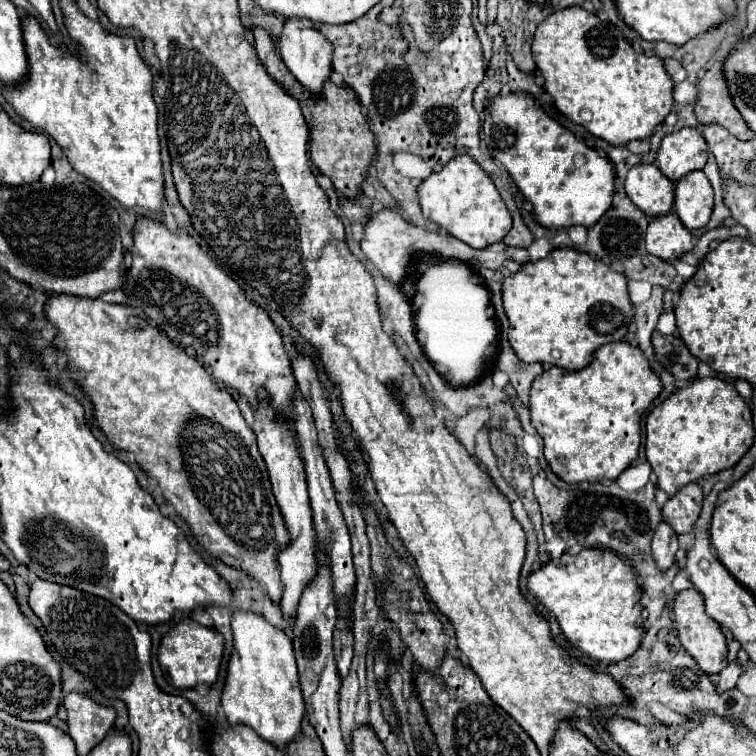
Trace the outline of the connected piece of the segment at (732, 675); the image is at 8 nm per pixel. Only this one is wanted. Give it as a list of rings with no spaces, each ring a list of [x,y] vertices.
[[[734,661],[732,665],[728,665],[728,667],[724,667],[722,671],[720,671],[720,681],[718,681],[718,685],[716,685],[716,691],[718,693],[724,693],[724,691],[730,691],[734,685],[736,685],[736,679],[738,679],[738,675],[742,673],[742,667]]]

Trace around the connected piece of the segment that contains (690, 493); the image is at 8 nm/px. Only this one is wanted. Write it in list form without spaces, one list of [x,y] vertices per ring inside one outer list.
[[[698,483],[684,485],[662,507],[662,519],[680,535],[690,533],[702,507],[702,489]]]

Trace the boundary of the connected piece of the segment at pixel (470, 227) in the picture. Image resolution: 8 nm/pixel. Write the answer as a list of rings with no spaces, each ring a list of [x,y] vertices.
[[[460,155],[448,161],[440,171],[424,179],[422,185],[416,189],[416,193],[426,219],[434,221],[438,227],[446,229],[452,237],[464,241],[474,249],[484,249],[492,243],[502,241],[512,227],[510,213],[492,179],[468,155]]]

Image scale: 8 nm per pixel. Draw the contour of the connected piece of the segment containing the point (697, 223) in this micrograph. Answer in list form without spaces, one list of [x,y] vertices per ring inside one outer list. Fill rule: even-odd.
[[[702,171],[688,173],[676,183],[676,215],[688,229],[700,229],[708,223],[712,213],[714,191]]]

